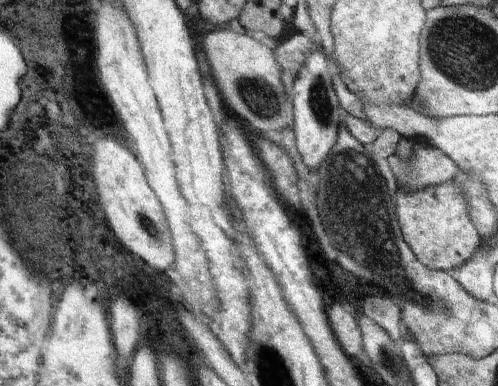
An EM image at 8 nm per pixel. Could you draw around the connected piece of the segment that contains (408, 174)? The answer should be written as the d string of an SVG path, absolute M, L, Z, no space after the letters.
M415 143L413 155L403 161L394 154L387 158L400 189L415 191L452 181L457 164L439 148Z

